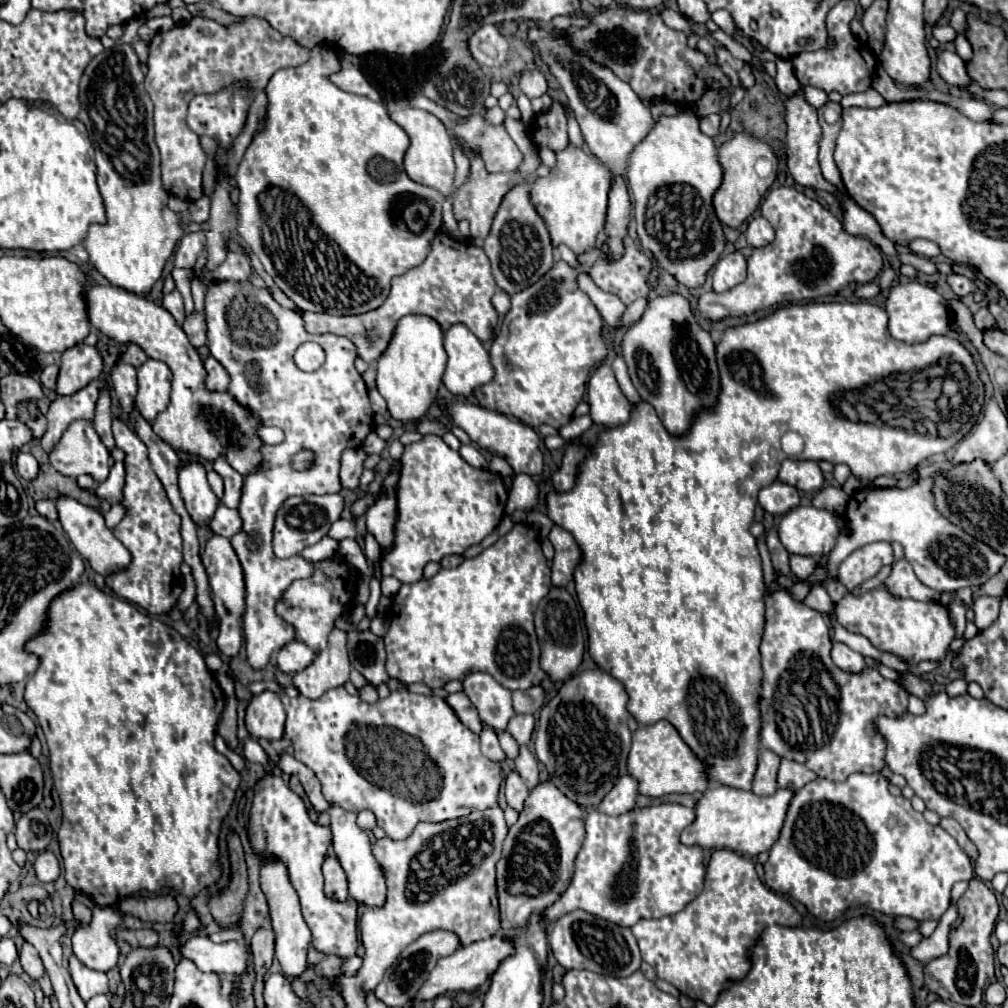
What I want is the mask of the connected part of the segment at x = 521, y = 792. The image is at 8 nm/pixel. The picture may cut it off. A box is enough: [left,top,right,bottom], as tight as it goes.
[506,772,528,812]

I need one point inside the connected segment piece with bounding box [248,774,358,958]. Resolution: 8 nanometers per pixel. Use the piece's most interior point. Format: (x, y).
(279, 825)

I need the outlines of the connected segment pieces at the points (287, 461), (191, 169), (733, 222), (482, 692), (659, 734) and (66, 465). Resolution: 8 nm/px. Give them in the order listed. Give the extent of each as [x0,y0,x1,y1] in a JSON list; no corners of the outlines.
[[204,280,372,670],[146,16,310,200],[714,134,778,228],[464,672,514,732],[628,720,708,798],[50,420,110,482]]

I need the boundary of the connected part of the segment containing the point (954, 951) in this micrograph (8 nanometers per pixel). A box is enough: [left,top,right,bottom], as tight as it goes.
[926,878,998,1006]

